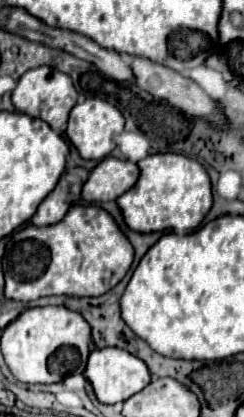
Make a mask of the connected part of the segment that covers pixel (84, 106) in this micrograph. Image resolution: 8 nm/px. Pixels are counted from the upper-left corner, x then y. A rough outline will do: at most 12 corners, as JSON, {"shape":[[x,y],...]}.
{"shape":[[89,97],[71,109],[65,133],[83,159],[115,149],[125,127],[115,105]]}

